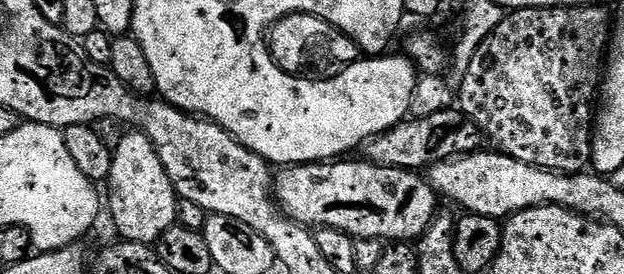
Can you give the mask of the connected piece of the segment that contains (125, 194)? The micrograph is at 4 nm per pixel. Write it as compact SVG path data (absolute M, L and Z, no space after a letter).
M144 160L144 170L136 170L130 174L124 174L124 184L116 182L120 178L114 178L114 172L110 172L106 183L106 210L112 213L112 222L116 225L116 230L120 233L119 237L125 242L143 242L145 244L155 244L170 229L171 226L177 225L176 218L176 202L178 203L178 195L174 184L170 180L170 176L166 176L166 168L162 164L162 160Z

